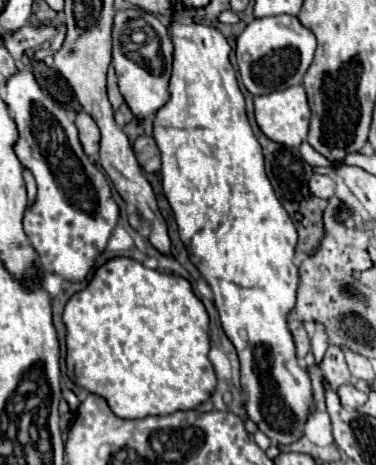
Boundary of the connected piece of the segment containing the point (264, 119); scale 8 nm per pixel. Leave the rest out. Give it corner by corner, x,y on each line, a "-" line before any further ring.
303,86
255,98
255,118
261,132
285,146
299,146
309,132
309,104

